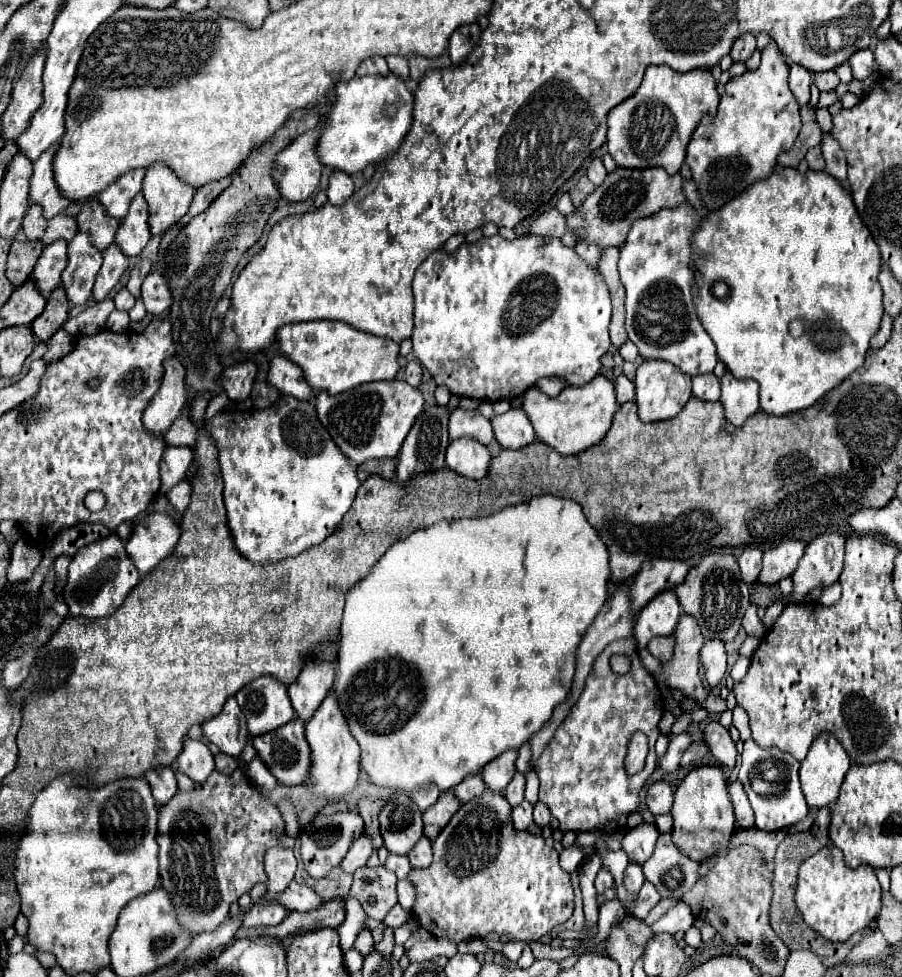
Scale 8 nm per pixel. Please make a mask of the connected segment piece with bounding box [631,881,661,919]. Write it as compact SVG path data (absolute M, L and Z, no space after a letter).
M645 881L643 887L641 887L641 891L639 891L639 897L637 897L637 901L635 901L635 907L631 909L633 917L645 919L647 913L651 911L651 907L655 907L655 905L659 903L659 899L661 899L661 895L657 893L657 889L655 889L651 883Z

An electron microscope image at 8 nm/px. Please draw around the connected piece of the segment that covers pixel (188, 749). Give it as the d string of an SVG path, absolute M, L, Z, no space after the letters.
M191 737L183 739L183 751L177 757L177 769L195 783L203 783L215 769L213 755L205 743Z

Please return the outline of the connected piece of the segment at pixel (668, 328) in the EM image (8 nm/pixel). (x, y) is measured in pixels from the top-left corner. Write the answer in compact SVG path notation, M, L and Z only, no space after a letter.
M681 203L673 209L663 209L655 215L637 219L629 231L629 237L625 245L621 247L619 257L619 273L621 283L625 287L625 307L627 307L627 321L625 329L629 339L637 345L639 355L643 359L665 359L677 365L687 375L701 375L711 373L717 363L715 343L703 329L691 297L691 285L693 285L693 271L689 267L691 263L691 233L699 225L699 215L693 209L691 203Z

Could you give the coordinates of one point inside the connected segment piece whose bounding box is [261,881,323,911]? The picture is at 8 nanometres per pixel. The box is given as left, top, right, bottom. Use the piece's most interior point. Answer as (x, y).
(300, 897)

